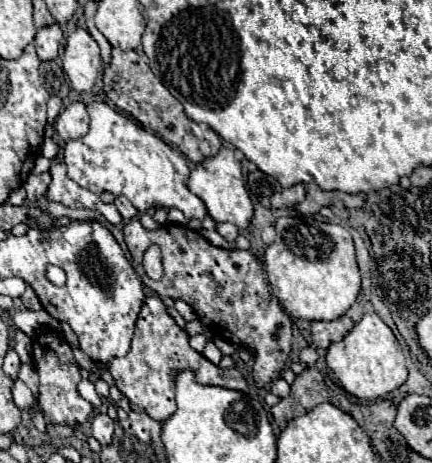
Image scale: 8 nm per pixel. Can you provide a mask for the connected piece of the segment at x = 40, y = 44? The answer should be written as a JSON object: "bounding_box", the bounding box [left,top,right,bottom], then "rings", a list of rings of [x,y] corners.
{"bounding_box":[35,24,63,60],"rings":[[[51,24],[51,26],[43,26],[37,30],[35,36],[35,48],[41,60],[55,60],[57,58],[57,50],[59,50],[59,42],[61,42],[63,34],[59,24]]]}

